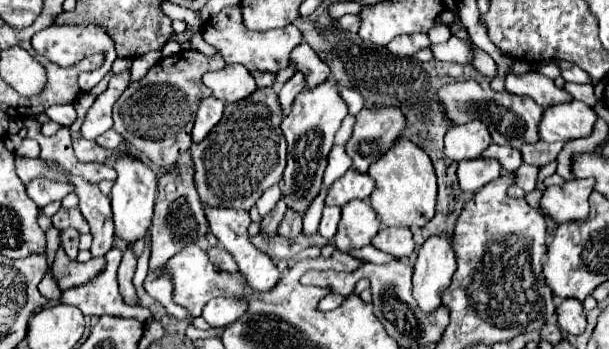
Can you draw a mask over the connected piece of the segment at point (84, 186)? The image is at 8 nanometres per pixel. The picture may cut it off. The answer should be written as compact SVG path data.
M68 173L68 181L72 187L76 187L76 195L80 199L78 207L84 215L84 219L90 225L90 233L94 237L92 241L92 257L106 255L114 243L114 223L112 223L112 209L110 209L110 197L102 195L98 185L88 183L86 179L74 177Z

